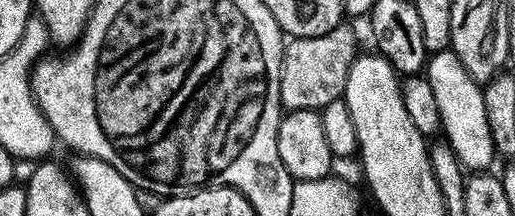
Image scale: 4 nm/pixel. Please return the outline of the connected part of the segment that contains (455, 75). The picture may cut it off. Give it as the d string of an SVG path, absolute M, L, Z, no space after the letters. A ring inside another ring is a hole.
M449 49L433 52L425 65L424 75L425 78L430 80L432 97L436 97L441 130L446 130L447 136L445 135L445 138L448 140L450 148L458 155L463 168L470 173L482 173L493 168L490 166L493 165L494 159L496 160L496 152L492 141L492 133L488 129L488 113L484 109L482 87L471 77L468 69L464 69L460 57Z

